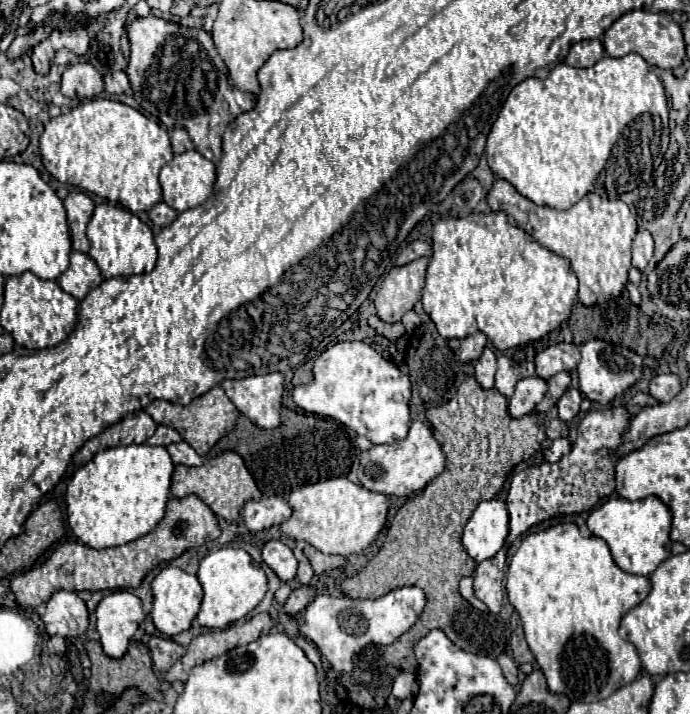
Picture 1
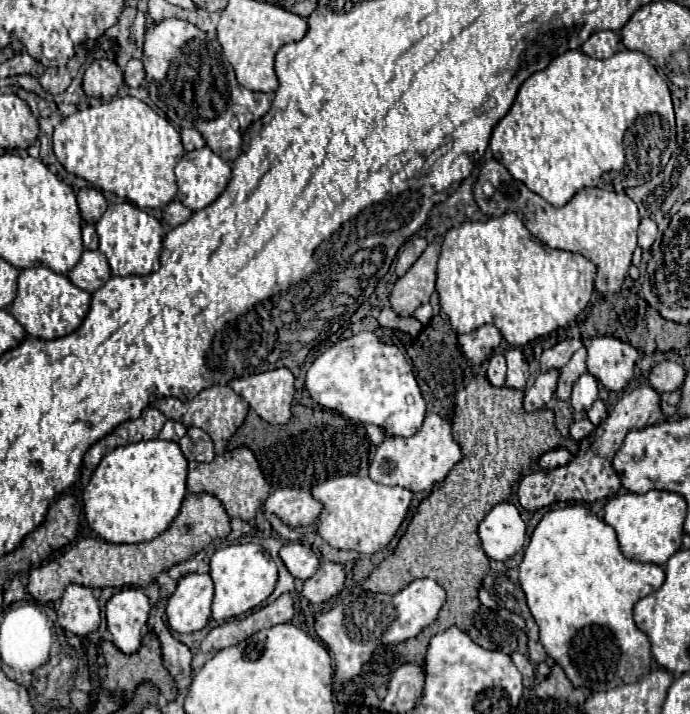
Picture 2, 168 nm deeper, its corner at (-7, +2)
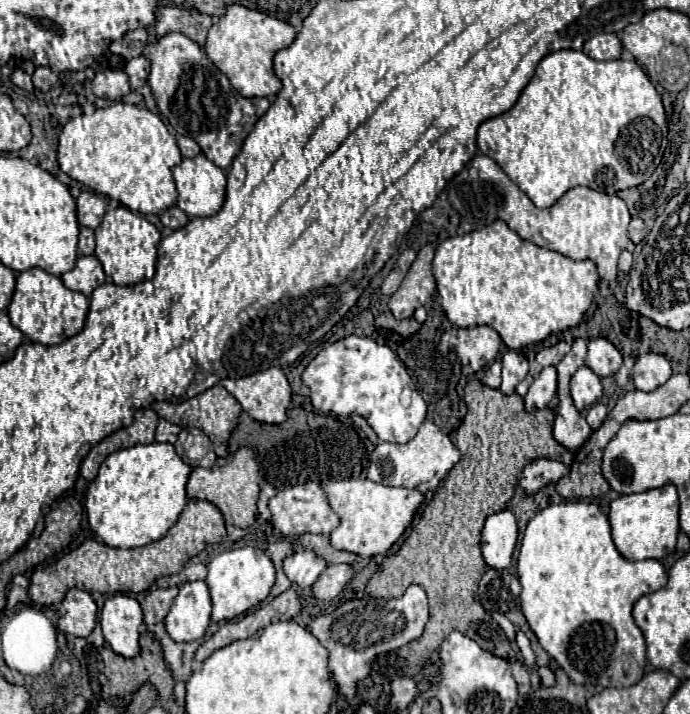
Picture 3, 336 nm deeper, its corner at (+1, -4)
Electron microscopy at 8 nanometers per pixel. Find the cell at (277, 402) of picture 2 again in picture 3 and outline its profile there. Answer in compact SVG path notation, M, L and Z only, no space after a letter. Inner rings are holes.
M268 368L246 378L222 380L224 388L258 422L282 424L292 400L290 384L280 368Z

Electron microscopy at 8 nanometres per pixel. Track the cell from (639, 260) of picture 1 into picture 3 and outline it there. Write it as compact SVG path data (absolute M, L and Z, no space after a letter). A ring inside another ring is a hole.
M632 218L630 226L628 226L628 234L630 234L630 240L632 240L634 244L642 242L644 236L646 236L646 226L644 226L644 222L642 222L640 218Z

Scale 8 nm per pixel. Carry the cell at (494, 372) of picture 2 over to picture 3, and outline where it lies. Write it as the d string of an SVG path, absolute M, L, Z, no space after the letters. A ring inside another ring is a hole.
M492 362L488 368L486 368L486 378L484 378L484 384L490 386L490 388L498 388L500 386L500 362Z

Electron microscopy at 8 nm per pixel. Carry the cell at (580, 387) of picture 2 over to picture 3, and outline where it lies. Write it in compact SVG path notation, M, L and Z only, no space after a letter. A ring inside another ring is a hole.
M582 366L576 370L570 382L570 394L574 398L574 404L580 412L588 410L592 404L596 404L602 396L602 378L594 374L588 366Z

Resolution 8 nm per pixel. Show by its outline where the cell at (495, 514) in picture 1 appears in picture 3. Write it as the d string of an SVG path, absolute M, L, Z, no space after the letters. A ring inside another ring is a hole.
M502 510L492 514L482 530L482 556L490 568L504 570L512 564L512 554L518 540L518 526L512 512Z

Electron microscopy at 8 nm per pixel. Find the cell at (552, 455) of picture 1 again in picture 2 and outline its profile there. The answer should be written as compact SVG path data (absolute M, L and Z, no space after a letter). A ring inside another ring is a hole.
M554 448L554 450L548 450L542 458L540 458L540 466L542 468L558 468L562 464L568 464L572 460L572 454L566 450L566 448Z

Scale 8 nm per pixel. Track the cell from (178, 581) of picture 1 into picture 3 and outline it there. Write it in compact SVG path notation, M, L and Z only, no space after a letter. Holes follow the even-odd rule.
M184 582L168 616L166 630L174 642L200 640L210 626L210 592L206 582Z

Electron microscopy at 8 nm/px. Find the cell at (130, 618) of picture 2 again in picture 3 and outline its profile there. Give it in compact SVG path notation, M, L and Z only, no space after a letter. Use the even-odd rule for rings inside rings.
M116 594L106 600L100 614L100 626L106 642L112 646L116 654L124 658L134 658L140 652L138 646L140 624L142 608L138 600L126 594Z

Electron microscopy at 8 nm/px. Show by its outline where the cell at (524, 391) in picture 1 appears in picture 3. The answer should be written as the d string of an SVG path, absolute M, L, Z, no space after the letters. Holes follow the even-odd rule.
M548 366L540 372L540 376L532 382L528 394L524 396L526 402L526 412L536 412L548 406L548 402L556 396L558 390L558 376L556 376L556 368Z

